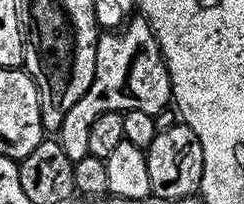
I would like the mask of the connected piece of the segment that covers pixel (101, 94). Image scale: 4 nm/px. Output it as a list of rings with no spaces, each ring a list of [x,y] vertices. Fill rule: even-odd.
[[[143,18],[130,19],[120,30],[105,30],[98,35],[95,78],[91,78],[87,94],[83,94],[83,98],[67,110],[67,118],[63,118],[61,129],[55,134],[56,139],[61,141],[67,158],[78,160],[89,155],[85,143],[91,131],[91,122],[95,122],[99,114],[147,110],[147,114],[155,116],[170,107],[172,98],[169,71],[153,28]]]

